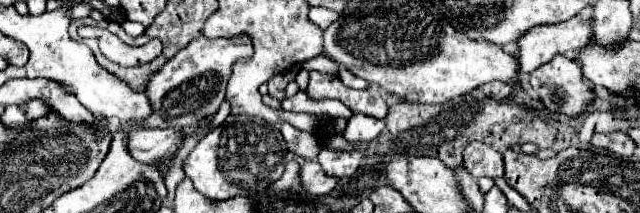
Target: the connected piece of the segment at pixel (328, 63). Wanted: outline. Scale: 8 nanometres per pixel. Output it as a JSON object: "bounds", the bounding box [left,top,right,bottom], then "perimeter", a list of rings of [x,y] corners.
{"bounds":[302,54,338,72],"perimeter":[[[320,54],[320,56],[316,56],[316,58],[308,60],[308,62],[304,62],[302,68],[304,70],[320,70],[320,72],[336,72],[338,70],[338,66],[330,58],[326,58],[324,54]]]}

